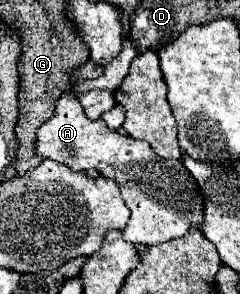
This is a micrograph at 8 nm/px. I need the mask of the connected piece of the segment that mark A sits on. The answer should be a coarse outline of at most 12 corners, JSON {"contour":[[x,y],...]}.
{"contour":[[71,90],[37,130],[37,156],[115,180],[123,236],[161,244],[199,228],[201,194],[181,160],[89,120]]}

